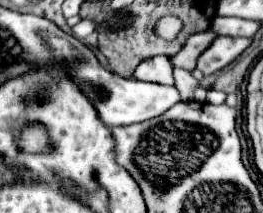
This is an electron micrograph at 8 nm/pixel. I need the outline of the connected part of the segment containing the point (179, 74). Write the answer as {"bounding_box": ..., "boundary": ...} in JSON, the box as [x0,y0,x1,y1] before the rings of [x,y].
{"bounding_box":[173,69,199,101],"boundary":[[[175,69],[173,77],[175,77],[175,87],[177,87],[181,99],[183,101],[191,101],[193,99],[193,91],[199,85],[199,81],[195,81],[193,75],[189,71],[185,71],[185,69]]]}

